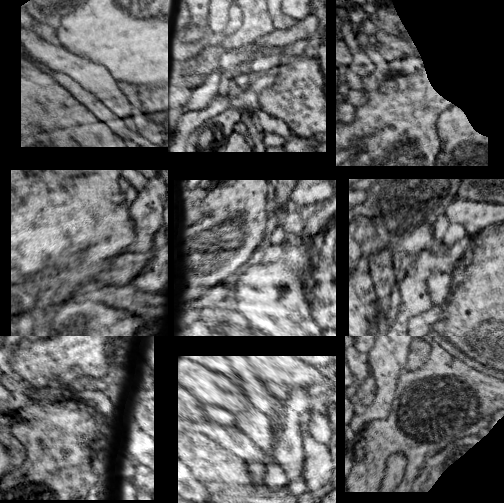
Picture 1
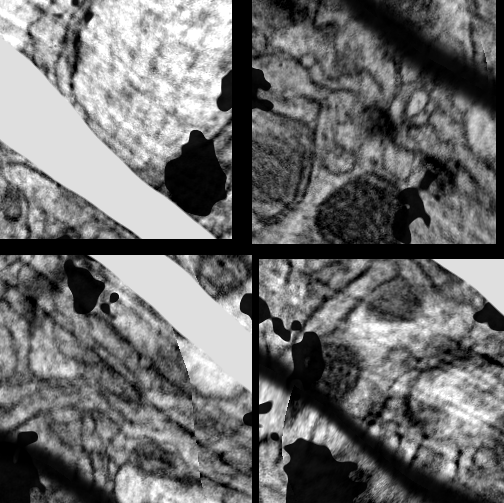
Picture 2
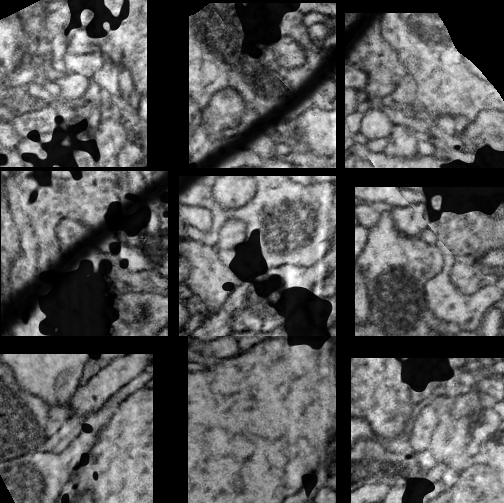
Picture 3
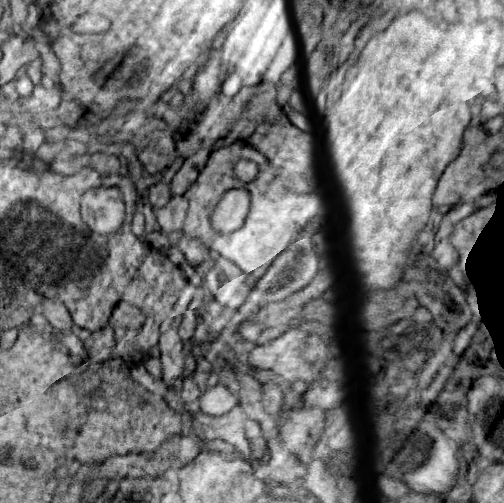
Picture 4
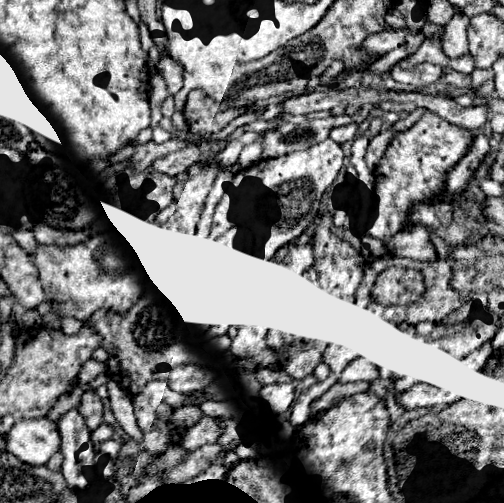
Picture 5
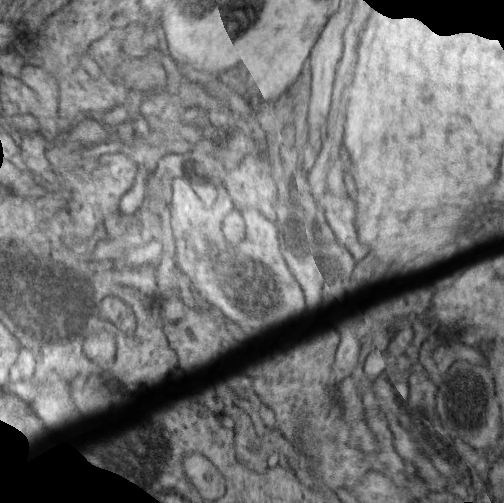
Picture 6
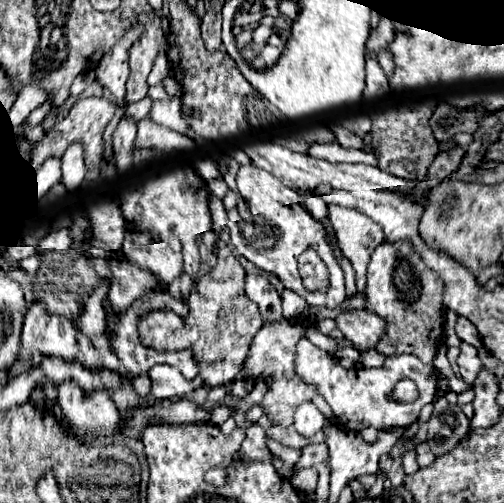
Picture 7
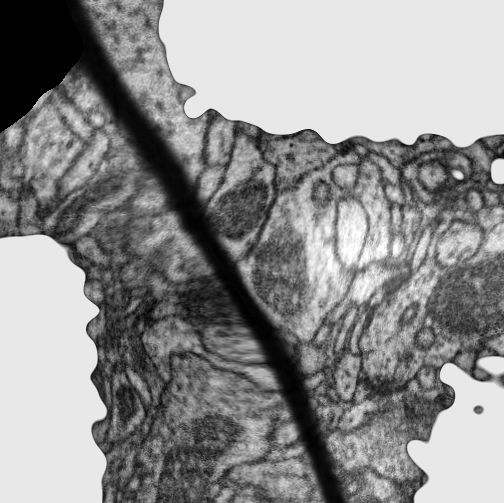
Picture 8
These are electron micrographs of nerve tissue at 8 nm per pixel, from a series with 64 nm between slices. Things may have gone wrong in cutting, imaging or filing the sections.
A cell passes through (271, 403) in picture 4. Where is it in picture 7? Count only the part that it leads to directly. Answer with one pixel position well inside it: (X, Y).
(364, 328)

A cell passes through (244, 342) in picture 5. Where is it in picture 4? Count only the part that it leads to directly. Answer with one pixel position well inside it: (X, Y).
(171, 350)

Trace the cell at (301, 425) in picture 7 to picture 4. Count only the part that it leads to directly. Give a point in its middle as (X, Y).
(215, 402)

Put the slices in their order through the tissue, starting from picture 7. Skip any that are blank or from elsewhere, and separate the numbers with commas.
7, 5, 2, 1, 6, 3, 8, 4

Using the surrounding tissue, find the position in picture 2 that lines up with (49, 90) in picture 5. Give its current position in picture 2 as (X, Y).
(163, 89)

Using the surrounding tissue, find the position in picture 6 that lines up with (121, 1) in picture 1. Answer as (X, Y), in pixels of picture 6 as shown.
(260, 2)

